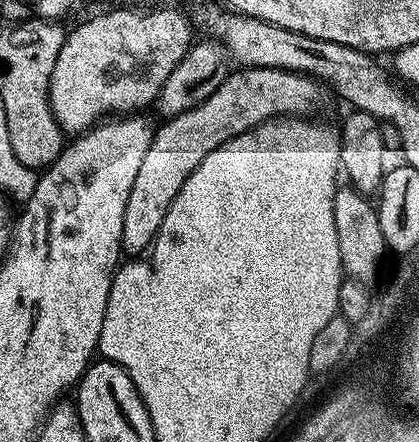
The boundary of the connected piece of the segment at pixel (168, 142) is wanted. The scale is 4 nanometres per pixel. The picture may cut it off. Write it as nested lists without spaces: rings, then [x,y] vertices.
[[[239,67],[228,72],[221,87],[217,87],[205,103],[178,113],[176,117],[166,118],[163,126],[154,130],[149,151],[145,151],[137,179],[133,179],[129,203],[125,203],[122,252],[143,255],[150,250],[181,187],[185,187],[185,181],[193,175],[193,171],[197,171],[201,159],[205,159],[209,151],[217,151],[217,147],[226,141],[231,141],[239,133],[248,133],[265,121],[282,115],[299,115],[302,109],[313,108],[319,97],[318,88],[320,86],[312,78],[301,73],[269,67]]]

